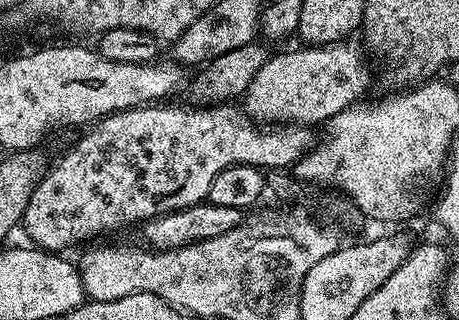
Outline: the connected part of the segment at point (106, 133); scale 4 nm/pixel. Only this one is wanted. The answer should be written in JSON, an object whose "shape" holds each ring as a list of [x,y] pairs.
{"shape":[[[150,104],[148,106],[137,106],[133,110],[120,110],[117,114],[108,114],[90,125],[84,131],[85,135],[58,160],[57,166],[51,165],[44,171],[43,177],[34,188],[30,202],[26,206],[25,214],[20,220],[20,225],[25,226],[25,234],[30,238],[34,247],[46,252],[65,252],[68,246],[76,242],[89,242],[100,234],[109,234],[112,230],[121,230],[124,226],[136,227],[138,224],[150,222],[152,218],[158,218],[164,214],[170,214],[183,208],[197,206],[206,201],[211,188],[211,180],[223,172],[223,168],[232,166],[286,166],[292,168],[306,151],[314,145],[314,131],[307,126],[294,126],[292,124],[258,124],[245,113],[244,109],[237,104],[184,104],[185,106],[169,106],[173,104]]]}

